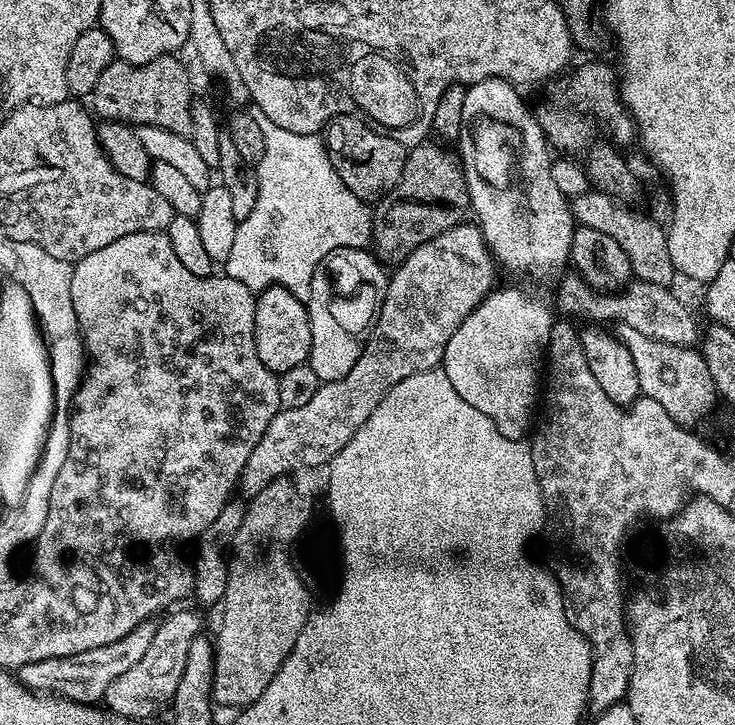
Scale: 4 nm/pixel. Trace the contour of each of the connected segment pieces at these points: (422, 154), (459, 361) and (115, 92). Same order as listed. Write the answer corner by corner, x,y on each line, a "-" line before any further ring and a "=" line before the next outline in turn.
432,143
417,144
405,155
402,178
375,205
370,244
376,259
381,262
404,260
418,250
418,246
461,223
469,211
468,183
457,153
447,152
439,148
444,146
=
499,288
489,292
486,299
465,318
462,326
458,326
454,338
446,342
442,367
446,378
450,378
450,386
458,390
458,398
470,402
474,410
482,410
482,414
498,426
498,434
511,440
524,440
533,427
532,411
535,408
537,411
538,397
542,392
542,369
546,364
554,315
551,307
548,309
540,300
531,300
520,288
=
175,55
159,56
145,64
128,64
122,59
115,59
98,78
90,97
90,108
100,120
119,120
129,126
158,126
170,130
179,136
191,137
190,106
194,99
192,84
188,81
188,72
184,64

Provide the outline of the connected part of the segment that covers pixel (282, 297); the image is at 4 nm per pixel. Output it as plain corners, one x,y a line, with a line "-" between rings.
277,284
257,295
254,310
254,342
258,350
258,358
262,358
262,366
281,374
299,364
307,364
311,337
310,318
305,301

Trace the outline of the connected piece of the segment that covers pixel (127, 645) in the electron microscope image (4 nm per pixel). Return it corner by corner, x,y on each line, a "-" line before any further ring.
155,619
144,620
124,638
95,650
82,650
82,654
70,654
66,658
45,658
42,662
30,662
18,670
18,679
24,687
41,694
54,693
65,700
78,701
89,706
99,703
111,682
126,670
132,669
145,656
157,628

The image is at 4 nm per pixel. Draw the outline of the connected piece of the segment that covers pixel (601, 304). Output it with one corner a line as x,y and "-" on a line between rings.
579,274
571,275
565,275
559,281
560,293
556,296
555,307
560,307
565,317
589,316
592,319
589,321
592,322
612,320
611,322
616,324
631,326
646,338
654,338
654,342
677,344
683,348
691,348
701,339
702,328
701,325
696,325
697,317
677,303
668,286
636,280
629,283
619,294
605,294
591,288

